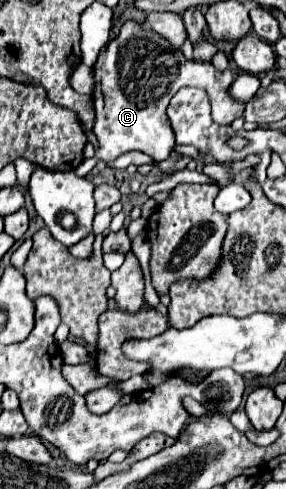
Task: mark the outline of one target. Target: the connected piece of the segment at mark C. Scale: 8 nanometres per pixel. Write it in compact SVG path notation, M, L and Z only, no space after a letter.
M133 21L123 23L121 33L113 41L109 41L107 47L99 53L99 59L97 59L97 63L93 67L93 73L95 73L95 81L97 81L95 91L93 91L93 103L95 103L95 113L97 113L97 121L95 121L93 131L95 131L95 135L99 139L99 151L97 151L97 155L94 157L84 159L81 165L75 169L75 172L80 177L85 177L99 160L113 161L119 155L123 155L127 151L133 151L133 149L151 155L157 163L167 159L173 153L173 149L175 149L175 133L171 133L171 129L169 129L169 119L167 119L165 109L169 105L169 99L183 85L193 85L193 87L199 87L199 89L207 91L209 101L211 101L213 119L219 125L231 125L231 121L241 117L243 109L245 109L241 103L233 101L227 95L227 87L235 79L231 69L221 73L211 63L189 61L189 59L183 57L183 53L177 47L169 45L169 41L161 39L157 33L147 31L145 27L141 27L139 23L133 23Z

